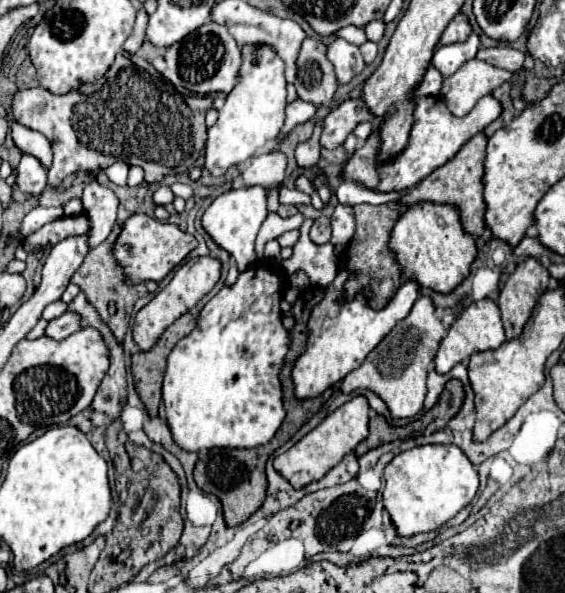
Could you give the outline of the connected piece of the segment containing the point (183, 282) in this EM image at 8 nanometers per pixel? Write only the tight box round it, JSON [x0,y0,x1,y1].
[134,255,222,351]

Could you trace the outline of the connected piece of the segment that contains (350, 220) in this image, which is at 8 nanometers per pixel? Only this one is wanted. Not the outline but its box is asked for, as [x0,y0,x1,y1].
[332,203,354,245]

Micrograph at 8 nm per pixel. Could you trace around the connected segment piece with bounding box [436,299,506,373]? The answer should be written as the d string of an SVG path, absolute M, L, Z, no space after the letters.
M480 299L468 303L456 321L452 323L448 335L442 339L438 353L436 353L436 371L438 373L448 373L456 363L462 363L466 357L470 357L476 351L486 351L486 349L496 349L506 341L504 327L500 321L500 309L496 301L492 299Z

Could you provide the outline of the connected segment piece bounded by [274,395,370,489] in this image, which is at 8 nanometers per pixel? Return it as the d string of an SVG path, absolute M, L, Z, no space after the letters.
M364 395L354 397L352 401L344 403L342 407L338 407L334 413L330 413L316 429L312 429L308 435L304 435L296 445L292 445L286 453L278 455L274 459L274 469L286 477L296 489L322 479L334 465L340 463L340 459L354 451L356 445L366 439L368 435L368 401Z

